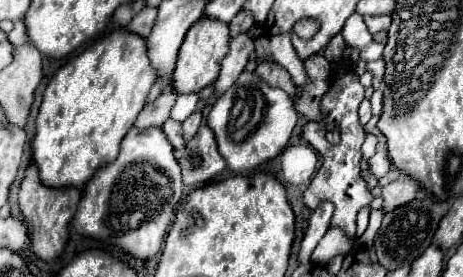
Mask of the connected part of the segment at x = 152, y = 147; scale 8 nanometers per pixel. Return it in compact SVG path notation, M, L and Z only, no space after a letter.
M155 126L145 130L131 128L121 142L119 156L113 162L103 164L95 172L95 176L89 180L89 186L85 186L85 194L83 194L83 200L79 202L79 210L73 218L73 226L83 236L111 242L119 246L121 250L125 250L127 254L147 260L159 252L161 242L167 234L167 228L171 226L175 218L175 208L177 208L177 202L181 200L181 192L183 192L183 182L181 182L179 162L163 130Z

